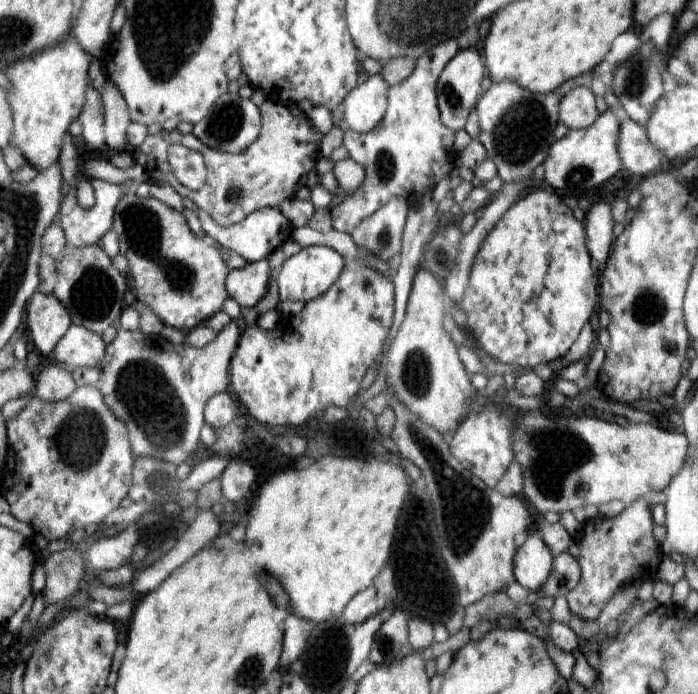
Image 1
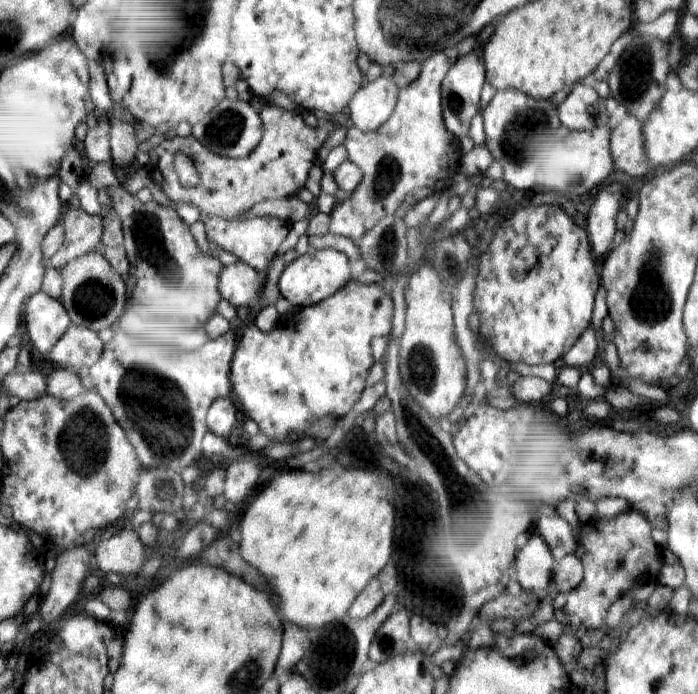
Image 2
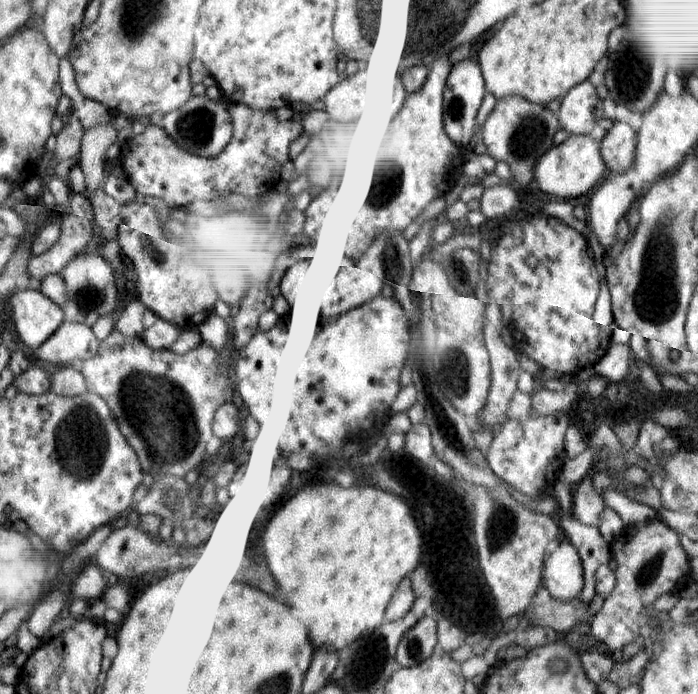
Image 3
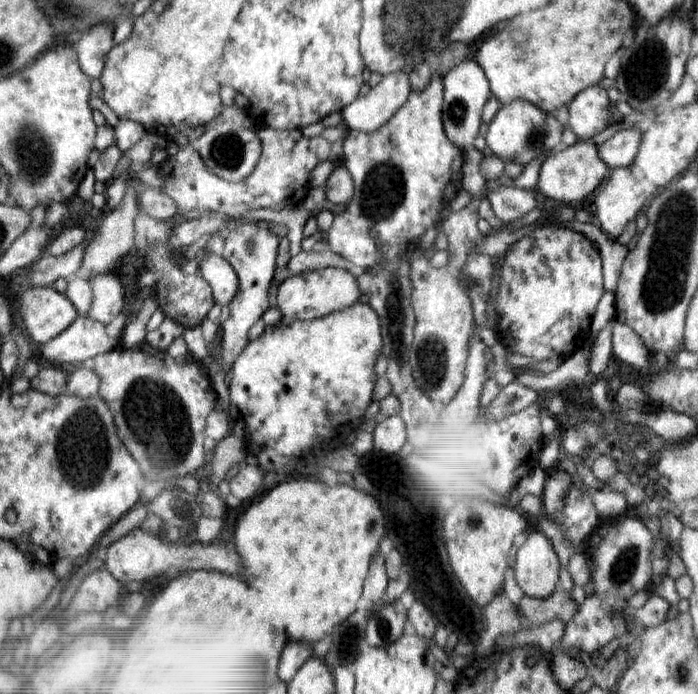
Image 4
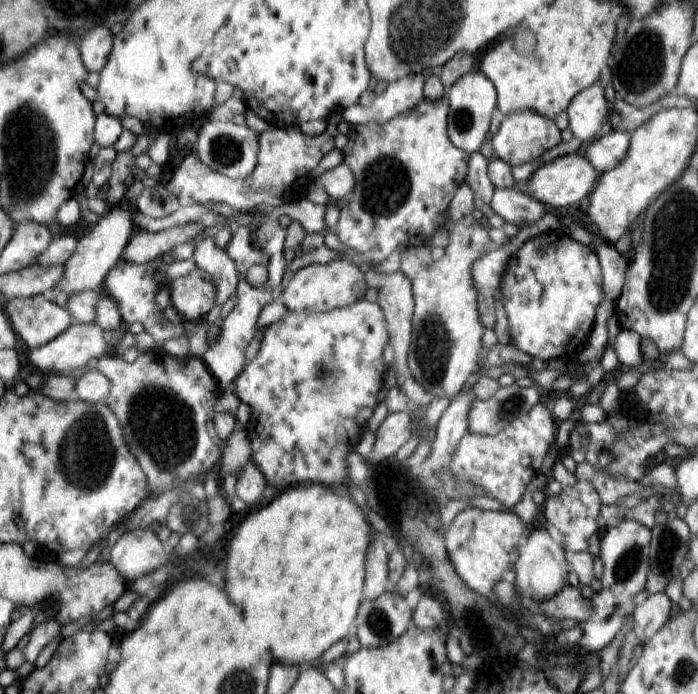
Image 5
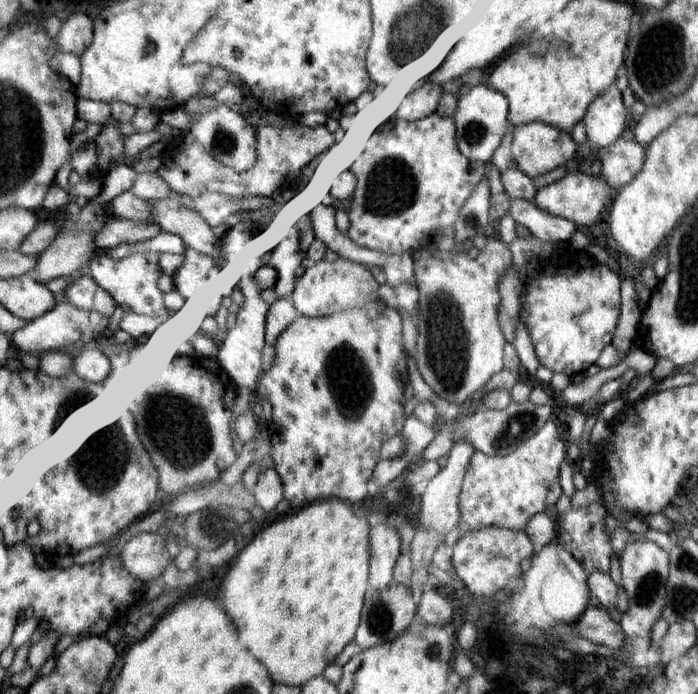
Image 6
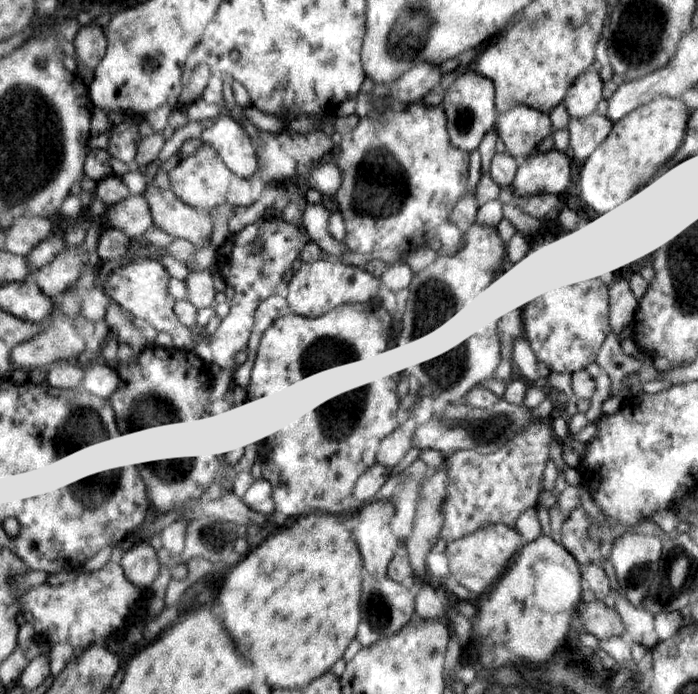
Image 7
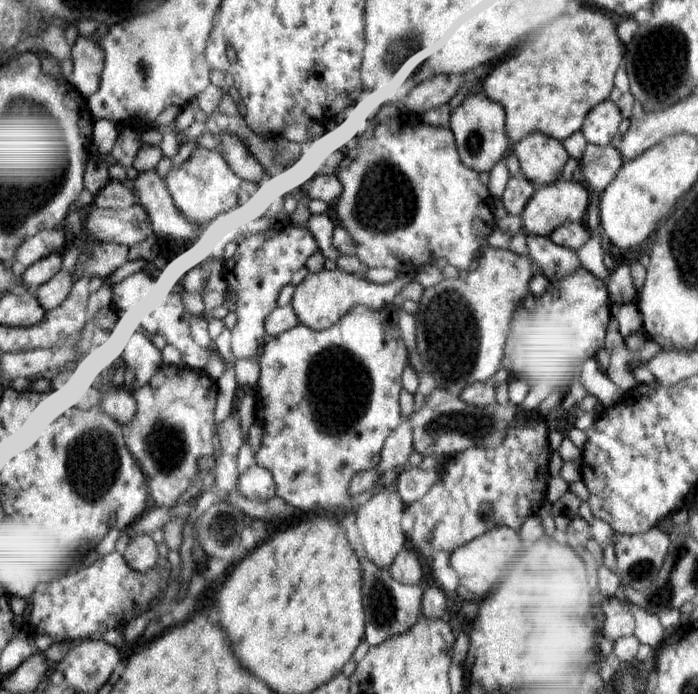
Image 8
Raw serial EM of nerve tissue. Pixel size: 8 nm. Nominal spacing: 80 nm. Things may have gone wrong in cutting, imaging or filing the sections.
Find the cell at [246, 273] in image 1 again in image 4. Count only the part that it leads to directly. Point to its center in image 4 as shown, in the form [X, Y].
[217, 272]

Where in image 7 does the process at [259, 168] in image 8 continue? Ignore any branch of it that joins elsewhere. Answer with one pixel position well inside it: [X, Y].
[235, 146]

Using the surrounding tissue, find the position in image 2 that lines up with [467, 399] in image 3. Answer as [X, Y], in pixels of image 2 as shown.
[437, 390]

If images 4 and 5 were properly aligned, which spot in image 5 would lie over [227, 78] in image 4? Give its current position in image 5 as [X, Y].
[224, 68]

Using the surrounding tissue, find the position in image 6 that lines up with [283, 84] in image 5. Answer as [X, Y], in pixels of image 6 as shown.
[286, 72]

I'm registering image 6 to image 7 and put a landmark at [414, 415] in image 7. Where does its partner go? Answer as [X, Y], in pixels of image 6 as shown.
[426, 414]

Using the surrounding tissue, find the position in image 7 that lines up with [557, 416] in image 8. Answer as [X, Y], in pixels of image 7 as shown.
[554, 420]

